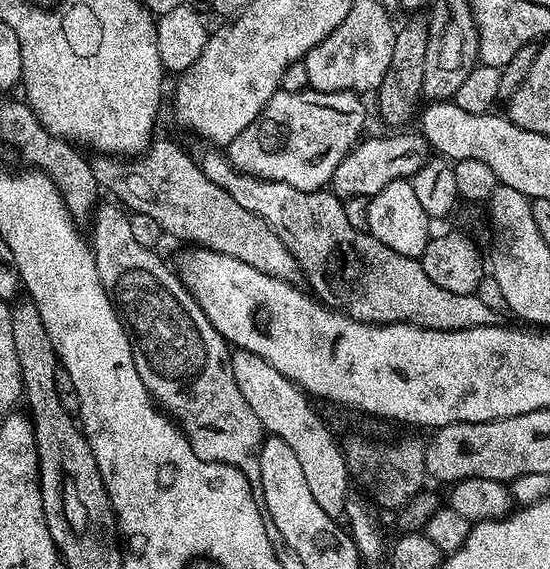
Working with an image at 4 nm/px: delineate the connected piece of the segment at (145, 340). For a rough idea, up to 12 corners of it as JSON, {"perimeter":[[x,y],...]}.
{"perimeter":[[117,202],[96,273],[154,402],[262,500],[226,340]]}

